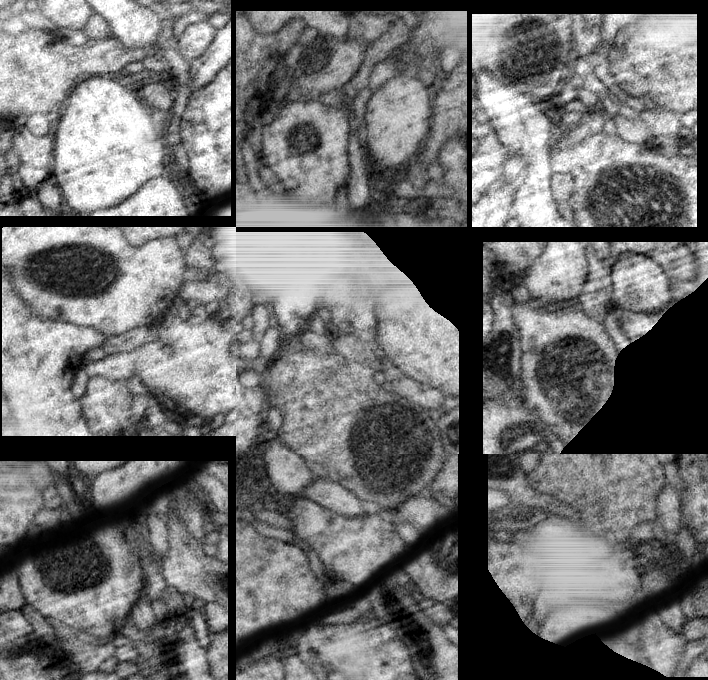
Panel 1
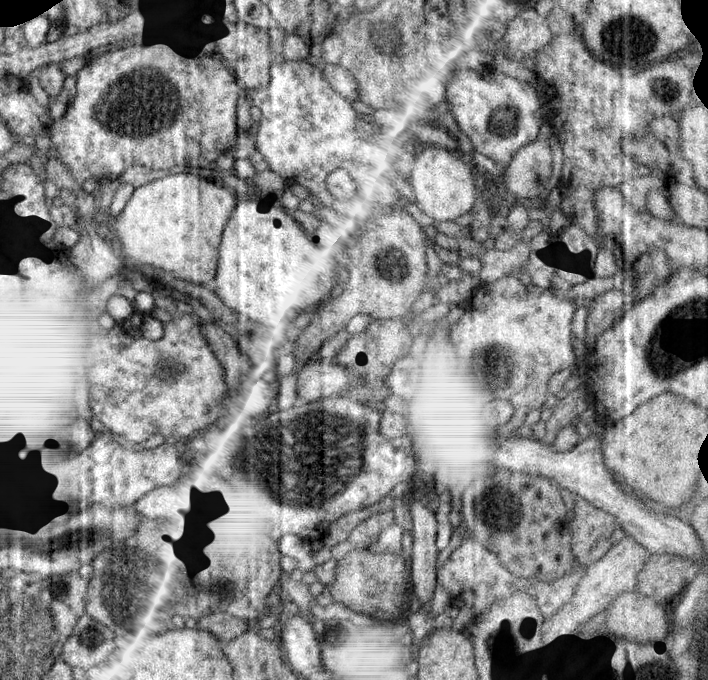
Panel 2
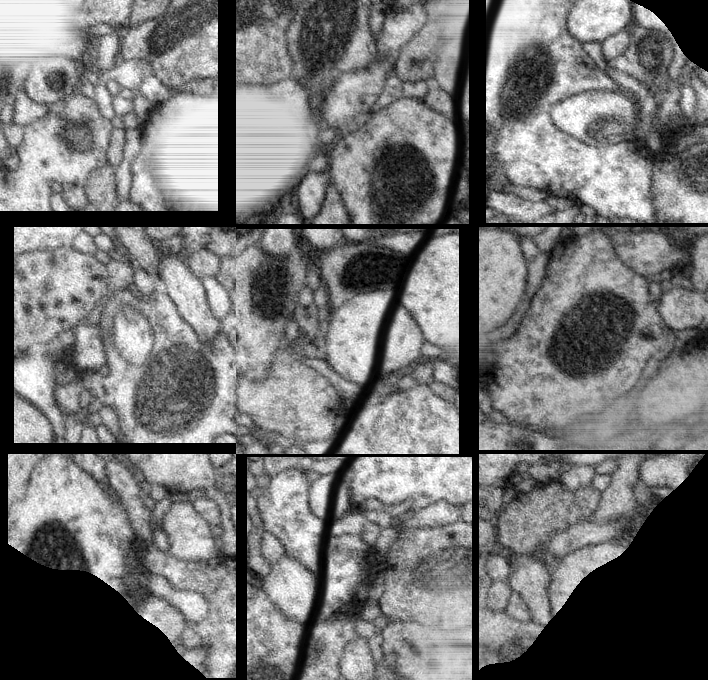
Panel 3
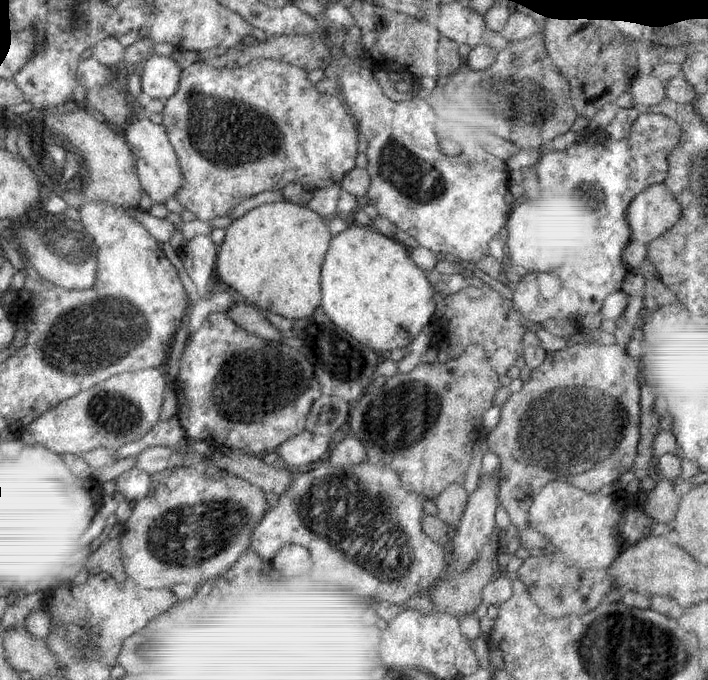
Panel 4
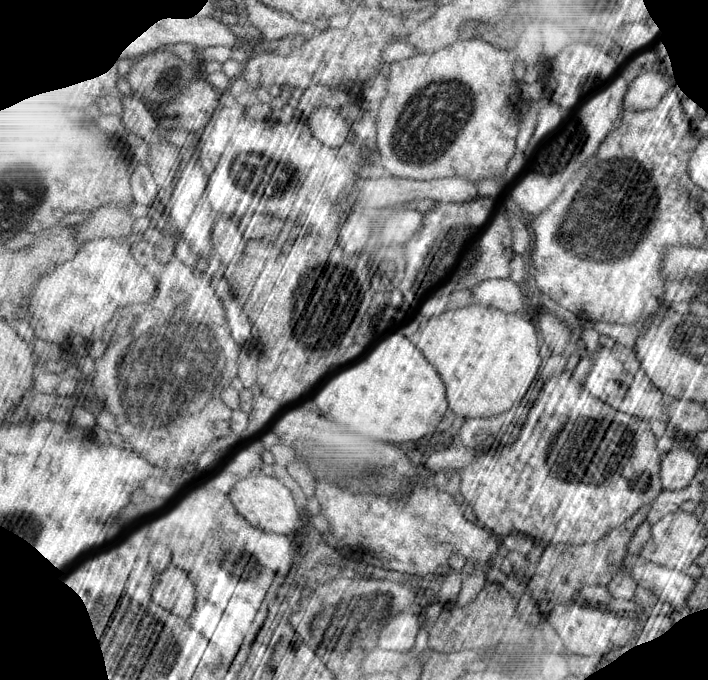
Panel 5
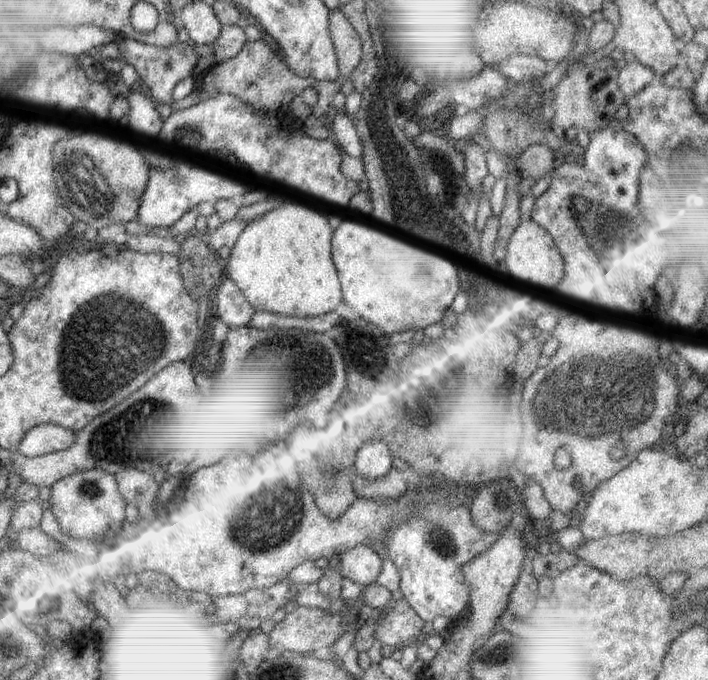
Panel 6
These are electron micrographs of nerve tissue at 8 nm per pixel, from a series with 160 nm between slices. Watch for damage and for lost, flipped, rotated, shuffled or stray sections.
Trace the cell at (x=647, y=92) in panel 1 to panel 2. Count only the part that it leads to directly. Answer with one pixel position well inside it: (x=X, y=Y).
(x=373, y=584)

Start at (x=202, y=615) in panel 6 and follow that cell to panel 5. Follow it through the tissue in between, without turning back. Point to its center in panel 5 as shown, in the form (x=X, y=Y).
(x=503, y=34)

